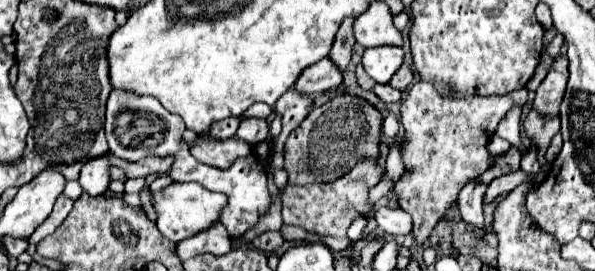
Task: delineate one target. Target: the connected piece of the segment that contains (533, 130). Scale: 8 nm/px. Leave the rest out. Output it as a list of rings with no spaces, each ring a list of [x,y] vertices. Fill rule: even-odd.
[[[531,110],[523,124],[525,124],[527,136],[533,142],[537,142],[537,146],[539,146],[539,162],[547,164],[545,150],[547,150],[551,138],[559,132],[559,116],[557,118],[545,118],[543,114],[537,114],[535,110]]]

